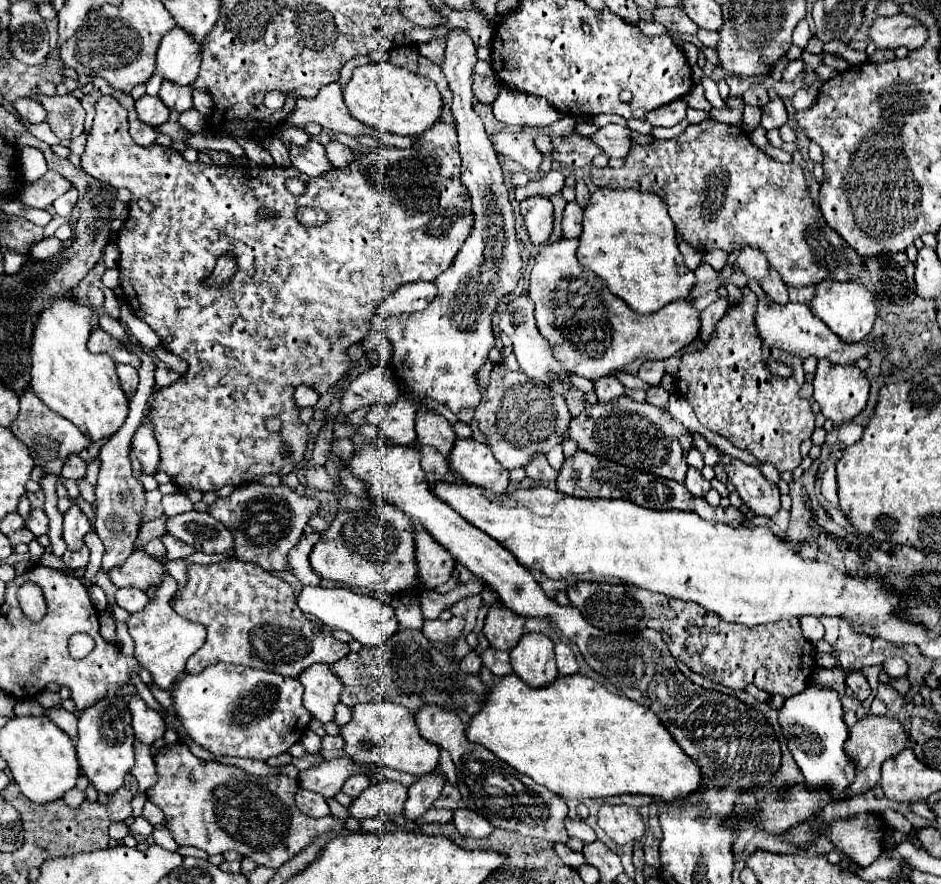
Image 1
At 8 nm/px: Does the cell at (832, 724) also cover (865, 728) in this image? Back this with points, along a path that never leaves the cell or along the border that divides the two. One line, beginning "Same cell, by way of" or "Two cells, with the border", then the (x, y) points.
Two cells, with the border (841, 798), (841, 794), (846, 793), (847, 788), (854, 782), (856, 772), (856, 764), (845, 750), (846, 741), (849, 739), (849, 729)

